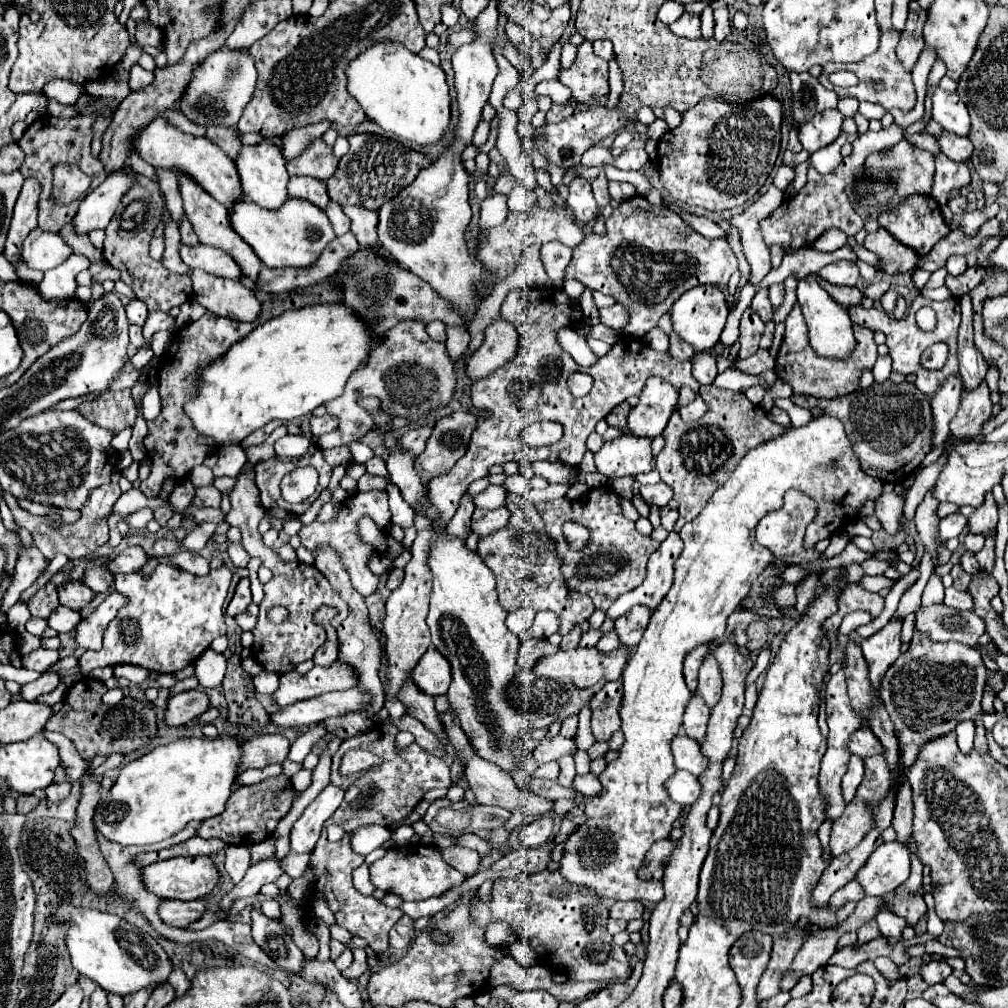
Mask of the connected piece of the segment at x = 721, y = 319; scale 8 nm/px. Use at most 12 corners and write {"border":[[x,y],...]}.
{"border":[[719,287],[689,289],[671,307],[673,331],[711,349],[729,311]]}

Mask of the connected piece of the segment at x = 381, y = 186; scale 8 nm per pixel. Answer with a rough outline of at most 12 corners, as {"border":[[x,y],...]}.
{"border":[[349,135],[327,181],[339,205],[377,211],[431,163],[389,137]]}

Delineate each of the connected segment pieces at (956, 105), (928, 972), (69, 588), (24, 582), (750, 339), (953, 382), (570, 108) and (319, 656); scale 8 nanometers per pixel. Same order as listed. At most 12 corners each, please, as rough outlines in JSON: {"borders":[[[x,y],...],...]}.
{"borders":[[[933,91],[933,119],[969,133],[969,111],[955,93]],[[945,961],[921,965],[923,979],[929,985],[941,983],[951,975]],[[81,581],[57,587],[61,605],[73,611],[87,609],[91,589]],[[35,545],[19,555],[3,613],[47,571]],[[749,307],[741,317],[739,359],[757,353],[763,321]],[[957,377],[931,399],[935,417],[933,447],[939,447],[949,431],[961,399]],[[575,97],[547,111],[547,123],[571,117],[577,105]],[[327,631],[327,641],[313,657],[315,665],[329,667],[337,659],[335,631]]]}

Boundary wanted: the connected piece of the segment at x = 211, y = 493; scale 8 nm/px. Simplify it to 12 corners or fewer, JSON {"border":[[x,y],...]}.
{"border":[[199,487],[197,497],[207,507],[219,507],[221,493],[215,487]]}

